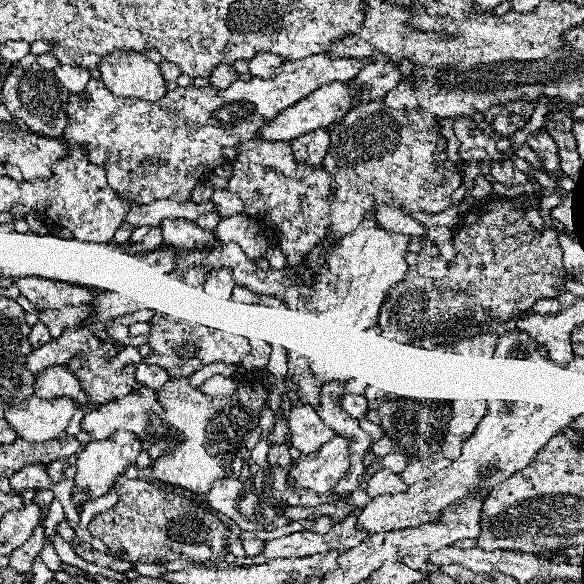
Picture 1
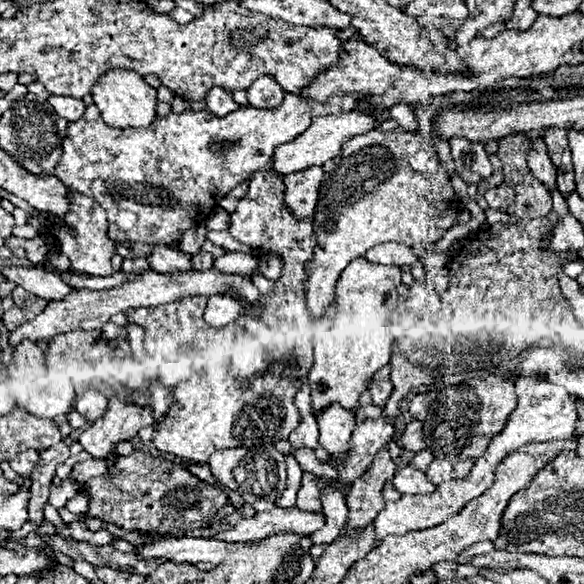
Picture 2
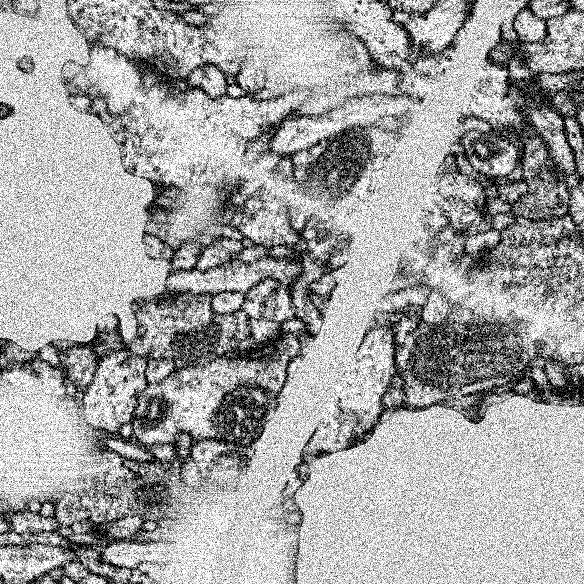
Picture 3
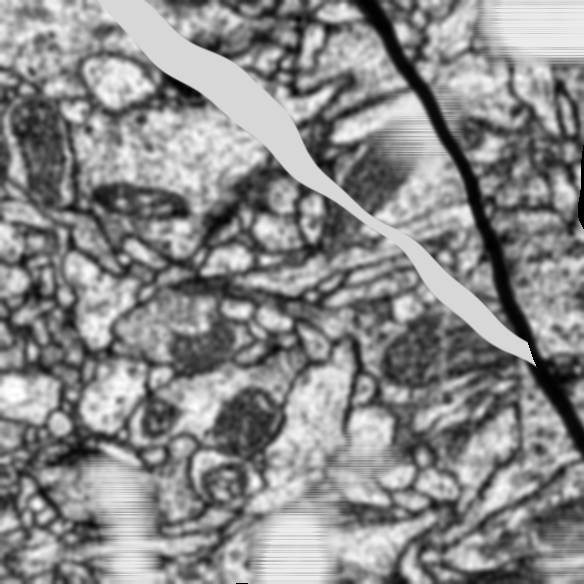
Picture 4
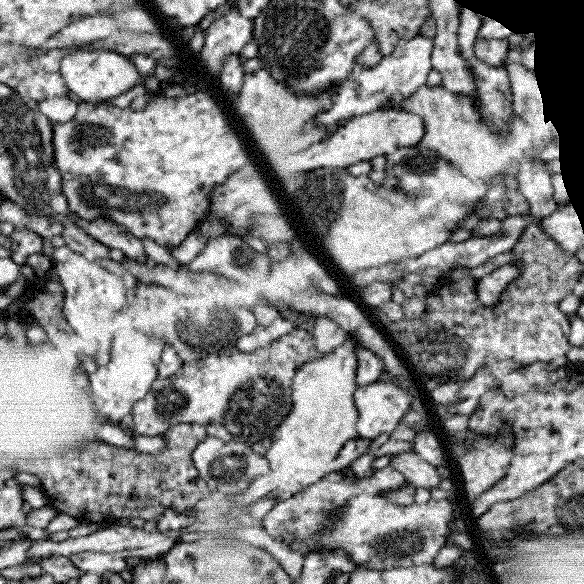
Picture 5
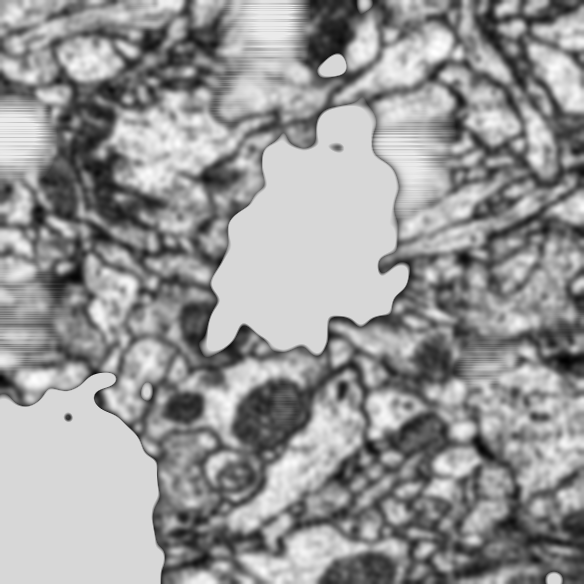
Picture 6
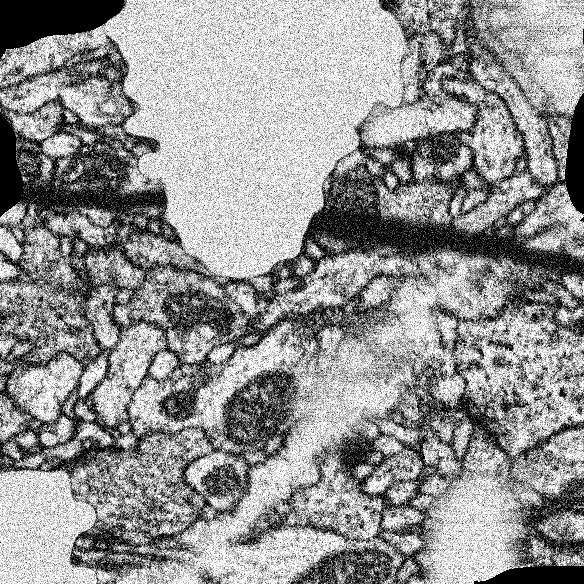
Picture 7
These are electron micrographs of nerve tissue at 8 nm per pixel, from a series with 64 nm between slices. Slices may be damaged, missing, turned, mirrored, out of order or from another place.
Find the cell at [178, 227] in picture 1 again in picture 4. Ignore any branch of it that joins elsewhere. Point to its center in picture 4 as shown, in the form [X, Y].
[134, 248]

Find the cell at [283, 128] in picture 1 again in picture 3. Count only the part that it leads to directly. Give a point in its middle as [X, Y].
[295, 134]

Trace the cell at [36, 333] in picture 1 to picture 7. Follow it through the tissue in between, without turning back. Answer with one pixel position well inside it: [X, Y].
[0, 345]

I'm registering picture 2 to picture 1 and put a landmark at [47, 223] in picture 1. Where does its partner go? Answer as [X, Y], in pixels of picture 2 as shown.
[46, 247]

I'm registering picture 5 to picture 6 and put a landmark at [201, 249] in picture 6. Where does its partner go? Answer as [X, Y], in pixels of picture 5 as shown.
[175, 246]

